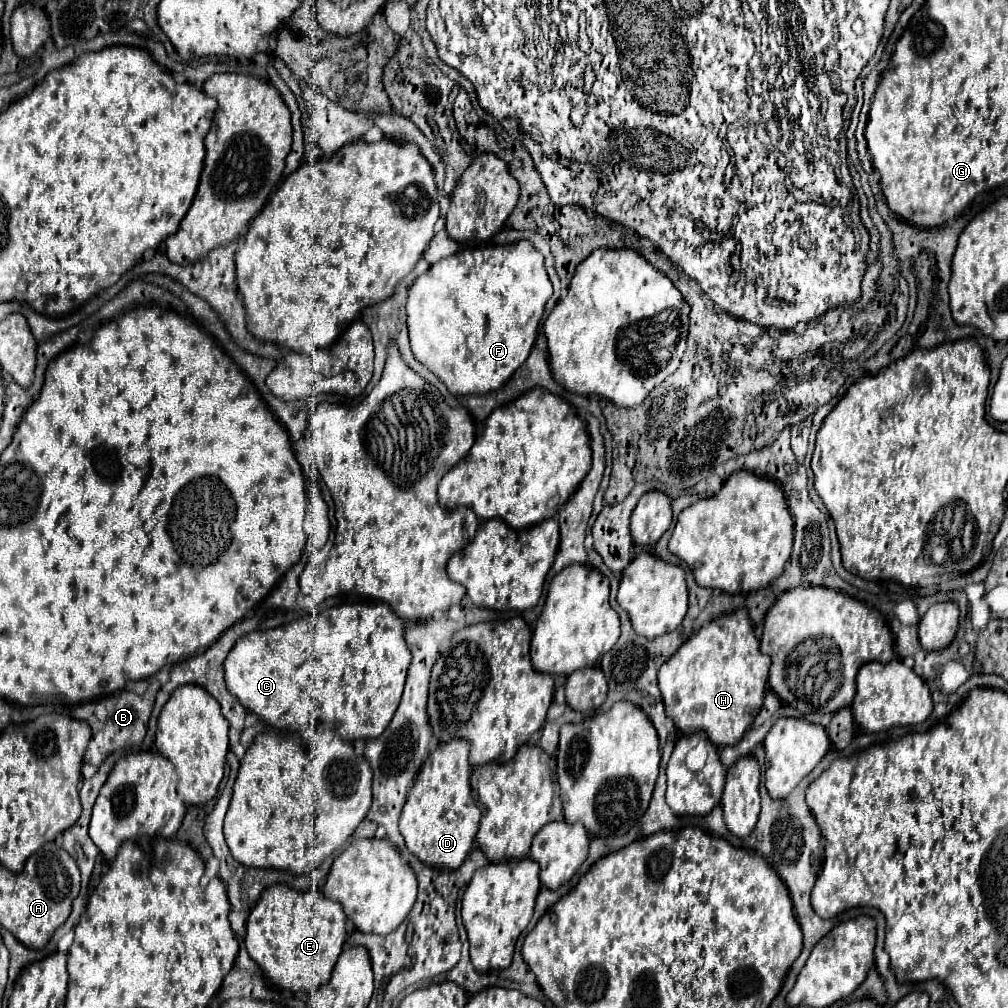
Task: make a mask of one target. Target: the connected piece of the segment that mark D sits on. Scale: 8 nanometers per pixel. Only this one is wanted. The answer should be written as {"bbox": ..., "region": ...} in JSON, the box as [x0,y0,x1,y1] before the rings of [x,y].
{"bbox":[400,740,480,868],"region":[[[454,740],[430,752],[404,804],[400,832],[406,840],[406,848],[428,866],[458,868],[474,846],[480,808],[470,790],[472,768],[468,764],[468,750],[470,746],[466,740]]]}

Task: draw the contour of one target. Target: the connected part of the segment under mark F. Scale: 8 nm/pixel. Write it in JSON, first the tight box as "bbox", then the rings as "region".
{"bbox":[408,240,552,394],"region":[[[530,240],[514,244],[486,246],[476,250],[460,250],[450,258],[442,258],[420,274],[408,290],[408,334],[414,358],[426,366],[448,388],[450,394],[488,394],[502,388],[532,352],[544,304],[552,296],[552,284],[544,268],[544,256]]]}

